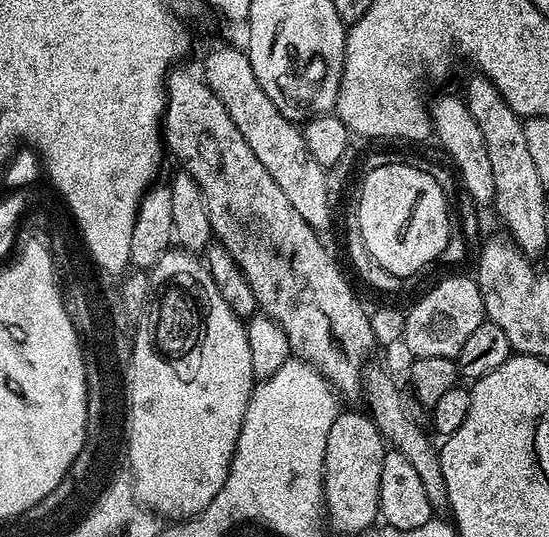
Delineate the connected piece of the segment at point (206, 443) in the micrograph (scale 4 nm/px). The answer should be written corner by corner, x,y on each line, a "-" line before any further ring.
185,249
165,251
160,261
156,261
156,265
149,268
148,274
150,297
144,307
146,316
143,317
139,327
137,324
137,334
133,336
133,355
130,359
133,370
130,397
131,404
134,406
134,431
132,432
134,465
130,469
134,477
132,486
143,507
149,507
151,511
167,520
170,518
170,521
181,521
190,518
191,515
199,515
214,500
216,493
220,493
220,485
224,485
230,472
230,462
234,456
236,441
240,437
246,406
256,386
256,376
252,373
252,356
248,349
246,324
236,313
232,313
232,309
228,309
228,303
224,301
224,297
220,297
220,289
216,289
216,281
212,281
209,269
197,254

